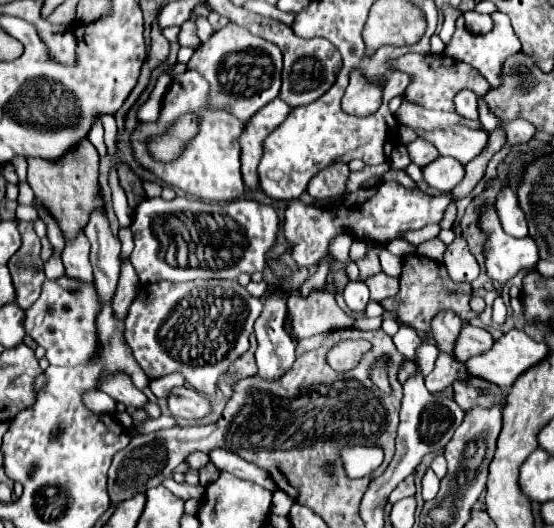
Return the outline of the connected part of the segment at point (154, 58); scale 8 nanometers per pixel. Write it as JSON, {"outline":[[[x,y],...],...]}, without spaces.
{"outline":[[[155,22],[155,24],[153,24],[153,30],[151,30],[151,52],[149,52],[149,56],[147,56],[147,60],[145,60],[145,64],[143,64],[139,82],[137,82],[137,86],[133,88],[133,92],[129,94],[129,98],[125,100],[123,108],[115,114],[119,130],[123,128],[123,116],[125,116],[125,112],[131,108],[131,104],[133,104],[133,102],[139,98],[139,94],[143,92],[143,88],[145,88],[147,80],[149,80],[151,70],[153,70],[157,64],[161,64],[161,62],[167,58],[167,54],[169,54],[169,42],[167,42],[167,38],[161,34],[161,30],[157,28],[157,22]]]}

